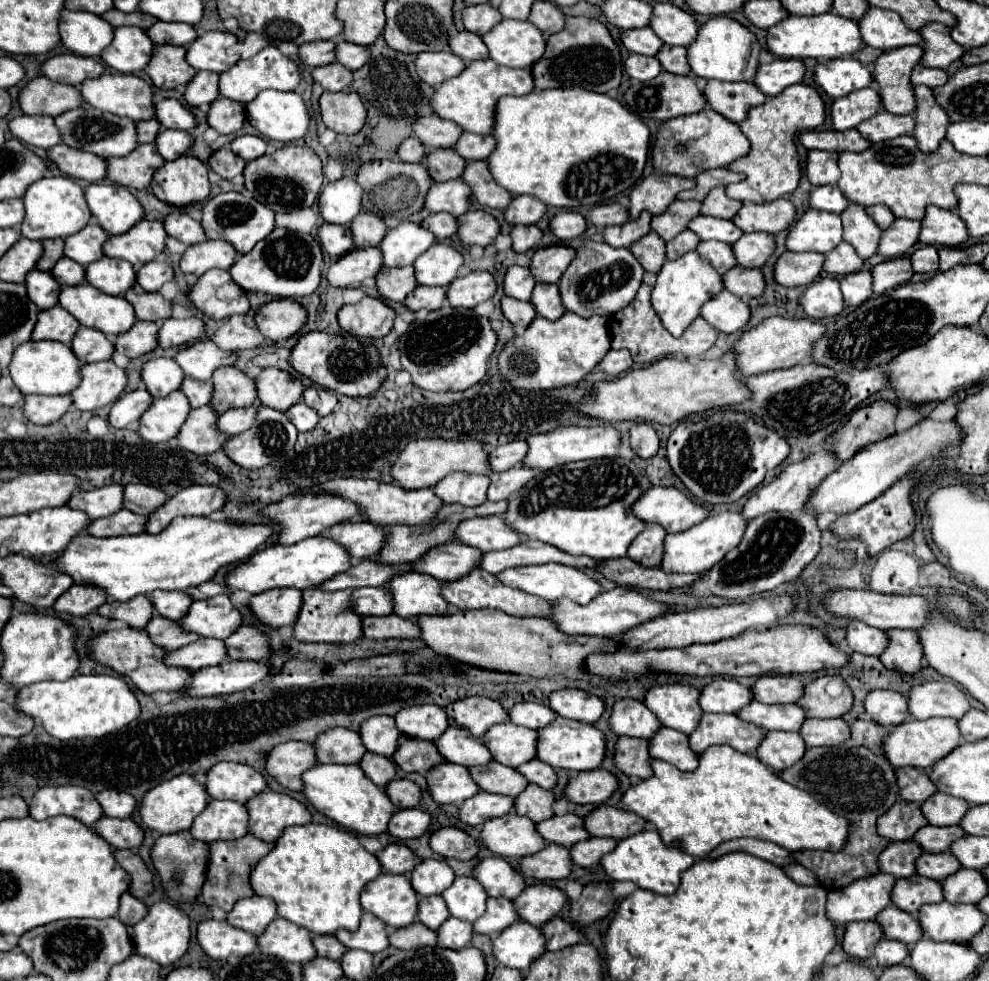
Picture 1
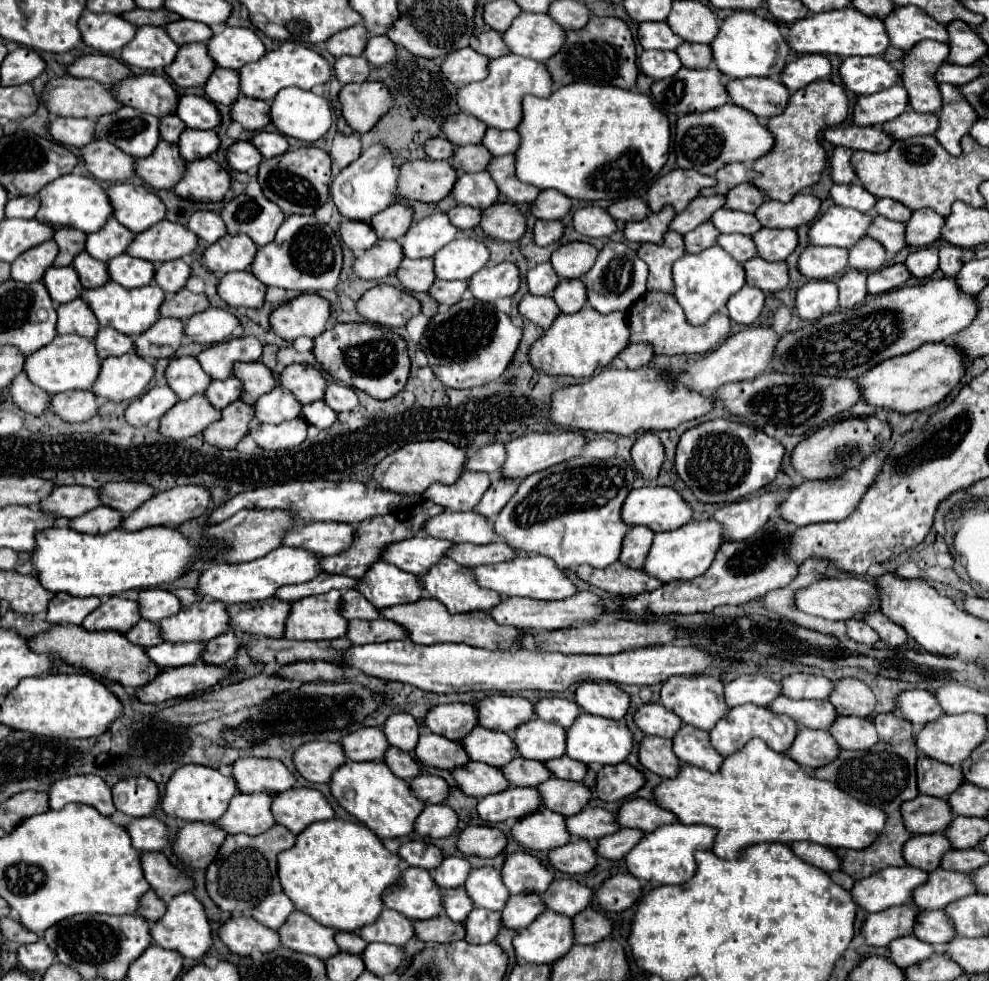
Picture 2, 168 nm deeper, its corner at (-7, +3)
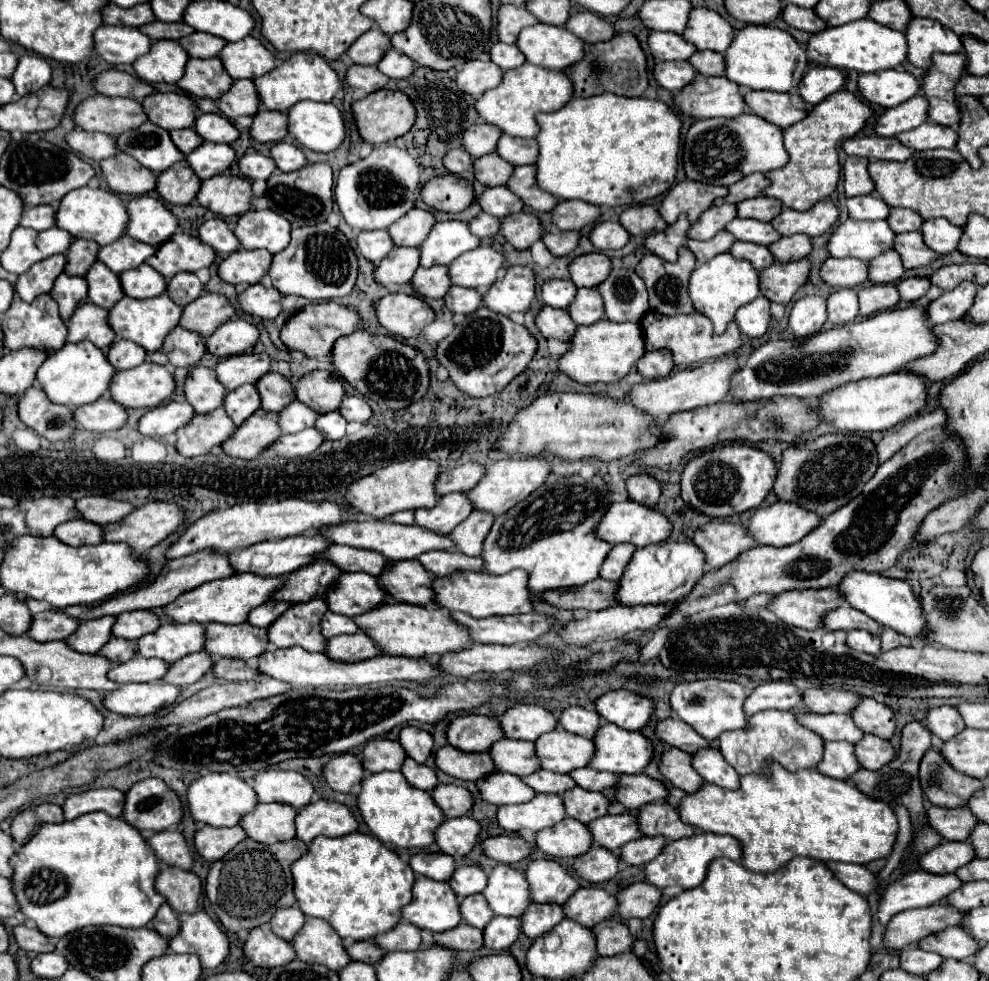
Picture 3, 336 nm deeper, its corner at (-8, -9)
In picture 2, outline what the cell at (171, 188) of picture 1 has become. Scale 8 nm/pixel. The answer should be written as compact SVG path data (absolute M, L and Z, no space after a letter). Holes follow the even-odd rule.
M203 158L187 164L183 180L173 188L177 196L195 202L219 202L231 188L231 176L215 160Z

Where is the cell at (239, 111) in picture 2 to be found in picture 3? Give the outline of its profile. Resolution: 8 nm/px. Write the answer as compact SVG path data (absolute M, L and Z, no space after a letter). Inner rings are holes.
M260 110L252 118L250 140L256 140L256 142L280 142L286 134L288 134L288 126L286 126L286 114L284 112Z

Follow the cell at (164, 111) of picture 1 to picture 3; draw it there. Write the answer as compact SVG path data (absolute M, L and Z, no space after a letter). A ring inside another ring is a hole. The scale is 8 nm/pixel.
M200 114L194 122L194 130L208 142L232 144L238 138L236 126L220 114Z

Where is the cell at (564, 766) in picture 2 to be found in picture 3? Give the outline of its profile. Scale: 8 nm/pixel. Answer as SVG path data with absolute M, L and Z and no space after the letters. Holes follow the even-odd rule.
M576 768L572 774L572 780L584 788L584 790L604 790L604 788L612 788L618 780L616 774L610 772L596 772L592 768Z

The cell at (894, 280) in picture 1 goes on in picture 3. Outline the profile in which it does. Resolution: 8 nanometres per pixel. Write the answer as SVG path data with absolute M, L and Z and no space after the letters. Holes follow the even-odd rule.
M874 284L866 286L858 292L860 298L860 314L862 316L872 316L874 312L880 310L890 310L898 306L900 294L894 284Z

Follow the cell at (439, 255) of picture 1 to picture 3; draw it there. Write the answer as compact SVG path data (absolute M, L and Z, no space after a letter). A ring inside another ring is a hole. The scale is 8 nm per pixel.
M478 246L470 252L464 252L448 266L448 276L452 284L476 288L486 292L498 276L498 270L504 264L504 256L492 246Z

